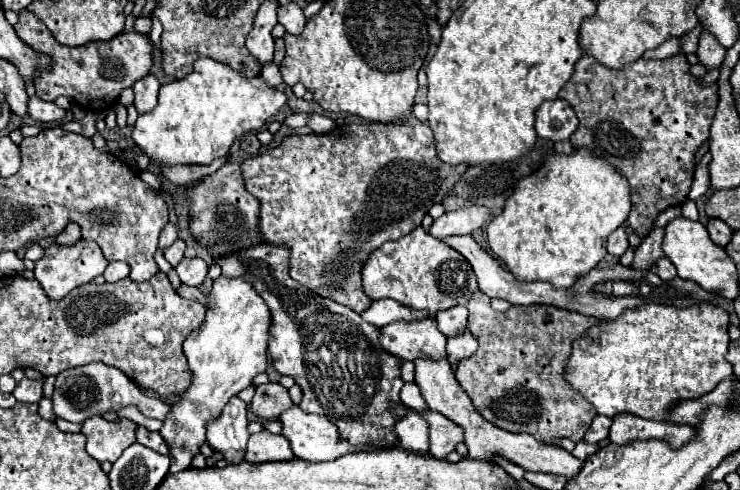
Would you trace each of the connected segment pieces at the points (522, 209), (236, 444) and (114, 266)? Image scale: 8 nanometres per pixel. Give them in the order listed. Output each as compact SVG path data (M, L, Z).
M582 148L564 156L550 156L544 166L518 182L514 194L506 200L500 216L488 224L490 250L506 264L520 282L550 282L554 288L572 288L578 278L586 276L608 254L608 236L626 222L630 212L628 182L600 158Z
M238 396L232 398L218 420L208 424L208 444L216 452L222 452L230 464L238 464L244 460L244 448L248 442L248 404Z
M110 262L104 272L104 278L106 282L116 282L128 278L128 274L130 274L130 266L126 262Z

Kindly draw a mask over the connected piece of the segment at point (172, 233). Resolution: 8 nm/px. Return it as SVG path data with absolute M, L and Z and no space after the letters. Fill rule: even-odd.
M172 222L164 228L164 232L160 234L160 250L166 250L174 240L178 238L178 230L172 226Z

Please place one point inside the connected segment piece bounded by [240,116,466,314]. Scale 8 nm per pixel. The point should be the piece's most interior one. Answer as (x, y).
(333, 199)

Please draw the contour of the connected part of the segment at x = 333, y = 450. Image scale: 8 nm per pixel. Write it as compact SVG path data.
M298 406L288 408L288 412L280 414L280 422L284 426L284 436L290 440L290 446L294 450L294 456L300 460L308 460L308 462L322 462L322 460L336 460L344 454L352 454L352 452L378 452L378 450L390 450L390 448L398 448L398 442L394 446L376 446L376 444L350 444L346 438L340 436L338 428L334 422L330 422L326 416L320 414L304 414Z

